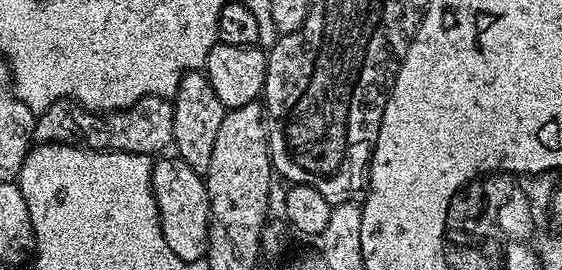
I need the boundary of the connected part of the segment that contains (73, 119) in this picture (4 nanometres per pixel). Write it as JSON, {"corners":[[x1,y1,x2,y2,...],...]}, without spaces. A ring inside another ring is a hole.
{"corners":[[146,96,124,110,97,112,63,98,46,108,35,119,32,137,37,143,57,142,63,146,83,146,86,150,125,150,127,154,159,155,173,145,172,102,158,96]]}

